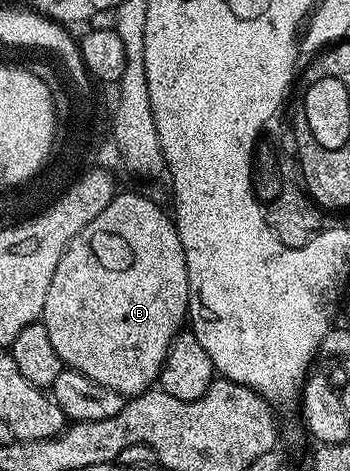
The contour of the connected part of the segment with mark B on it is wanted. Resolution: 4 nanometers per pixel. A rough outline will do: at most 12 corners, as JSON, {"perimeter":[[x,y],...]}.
{"perimeter":[[119,191],[72,238],[41,324],[124,398],[190,310],[171,213]]}

